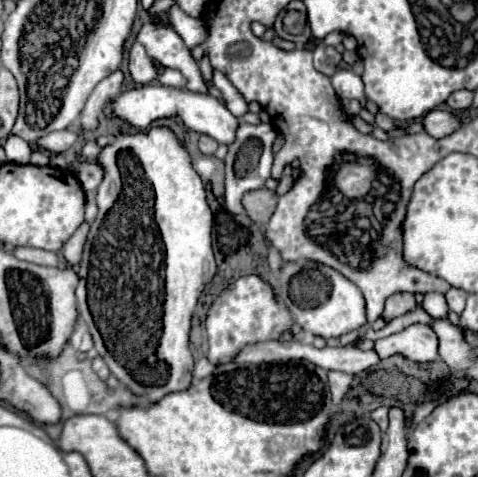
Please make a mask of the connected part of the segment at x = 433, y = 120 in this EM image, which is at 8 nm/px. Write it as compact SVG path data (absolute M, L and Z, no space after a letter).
M429 110L423 118L421 124L425 128L425 132L433 138L445 138L449 134L453 134L455 130L461 128L461 118L457 118L455 114L447 112L447 110Z

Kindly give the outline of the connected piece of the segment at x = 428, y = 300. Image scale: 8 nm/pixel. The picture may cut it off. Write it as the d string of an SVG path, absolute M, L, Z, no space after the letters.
M429 292L427 296L423 296L423 310L433 318L433 320L441 320L441 318L447 318L447 302L445 302L445 296L439 294L439 292Z

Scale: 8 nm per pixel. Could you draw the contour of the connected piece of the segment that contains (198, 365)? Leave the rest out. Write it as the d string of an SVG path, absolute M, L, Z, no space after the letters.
M201 358L201 360L195 362L193 376L195 376L195 378L205 378L205 376L209 376L213 370L215 370L215 366L213 366L207 358Z

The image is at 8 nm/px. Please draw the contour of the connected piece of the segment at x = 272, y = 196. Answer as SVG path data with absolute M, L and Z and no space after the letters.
M259 188L243 196L243 208L253 222L265 226L267 220L271 218L271 212L275 212L275 200L277 200L277 194L273 190Z

